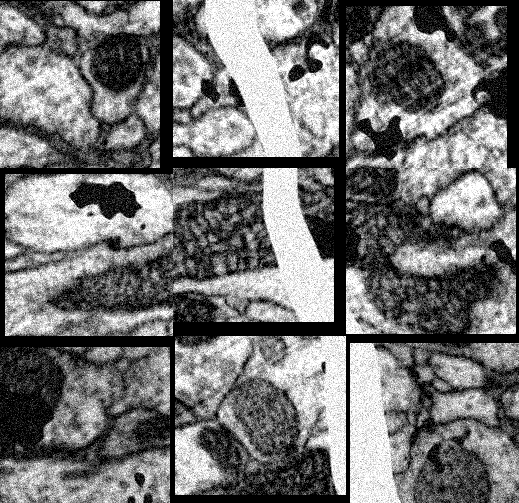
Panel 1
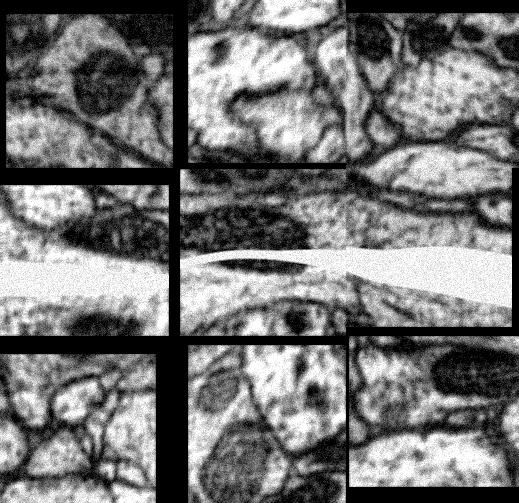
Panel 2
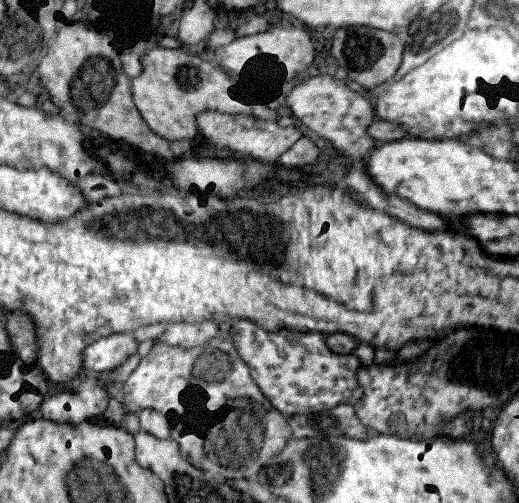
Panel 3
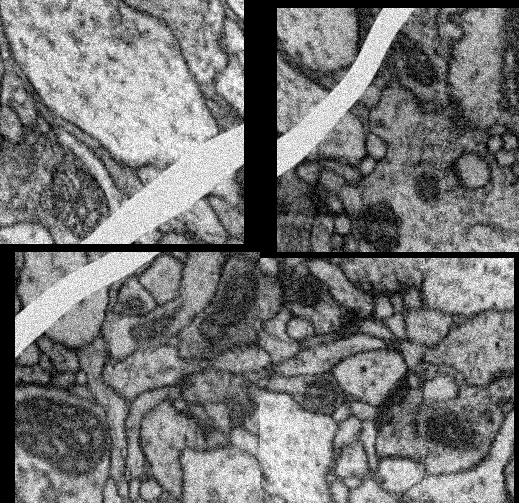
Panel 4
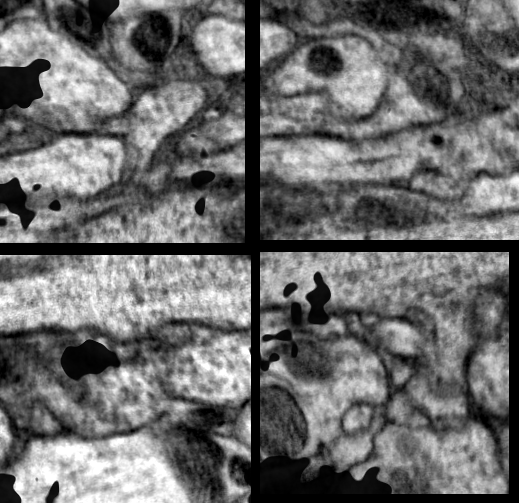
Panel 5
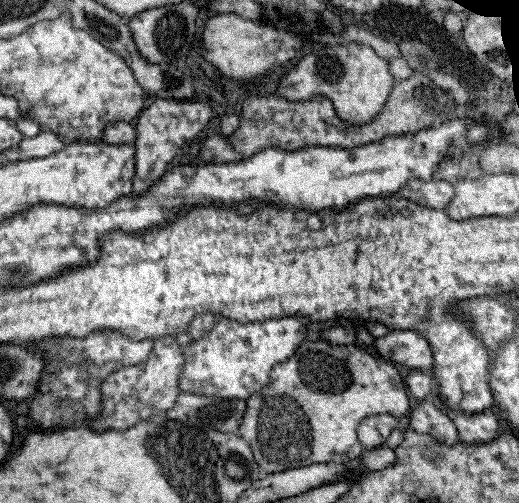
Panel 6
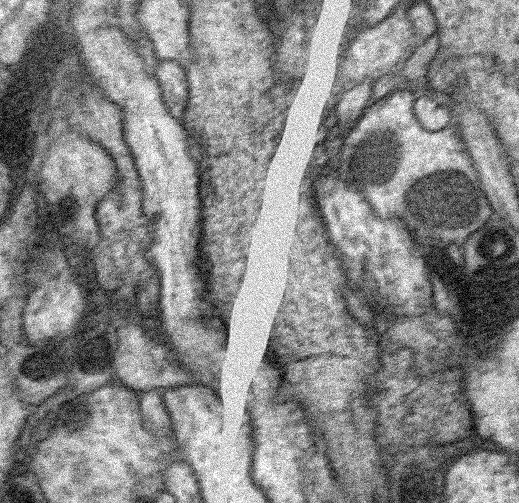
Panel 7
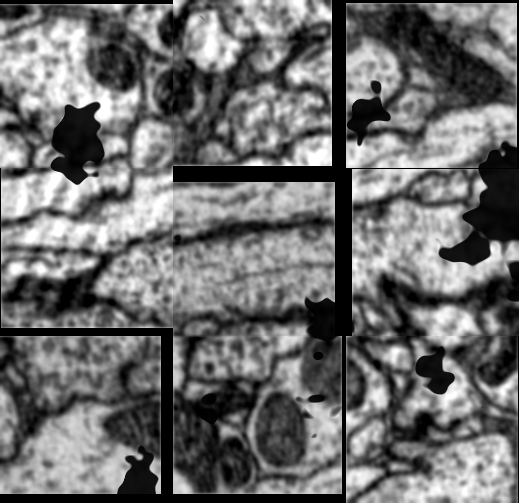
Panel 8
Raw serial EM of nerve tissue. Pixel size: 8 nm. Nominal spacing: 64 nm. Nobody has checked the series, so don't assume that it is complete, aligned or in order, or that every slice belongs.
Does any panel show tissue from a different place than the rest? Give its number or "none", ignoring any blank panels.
4

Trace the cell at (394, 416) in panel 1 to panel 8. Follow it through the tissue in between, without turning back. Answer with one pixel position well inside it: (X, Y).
(361, 441)

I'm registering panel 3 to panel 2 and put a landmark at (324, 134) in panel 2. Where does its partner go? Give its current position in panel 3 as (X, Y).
(298, 146)

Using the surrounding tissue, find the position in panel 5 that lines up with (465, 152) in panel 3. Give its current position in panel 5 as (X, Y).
(57, 144)

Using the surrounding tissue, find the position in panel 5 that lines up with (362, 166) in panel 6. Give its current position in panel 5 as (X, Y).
(370, 156)

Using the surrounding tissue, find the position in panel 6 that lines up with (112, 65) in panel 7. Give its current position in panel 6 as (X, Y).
(452, 136)

